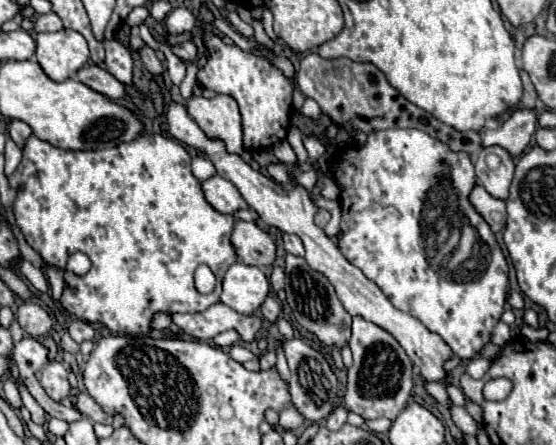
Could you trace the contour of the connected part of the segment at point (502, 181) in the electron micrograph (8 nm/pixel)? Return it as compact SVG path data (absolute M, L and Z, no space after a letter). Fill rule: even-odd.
M490 146L490 148L482 148L480 156L478 156L478 162L476 162L476 178L478 182L494 196L494 198L500 198L500 200L506 200L508 198L508 188L510 188L510 182L512 182L512 176L514 176L514 158L500 146ZM486 154L496 154L500 156L500 166L490 170L484 162L484 156Z

